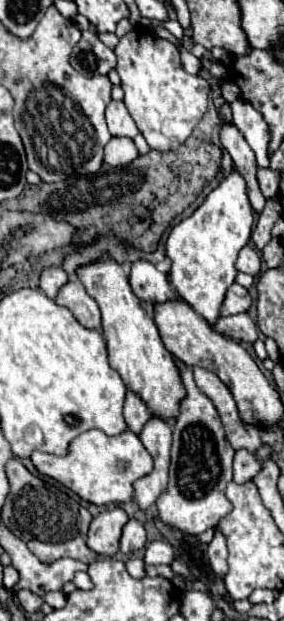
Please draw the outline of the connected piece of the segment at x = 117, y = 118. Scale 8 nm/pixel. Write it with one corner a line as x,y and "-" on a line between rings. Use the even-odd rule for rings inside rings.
112,101
106,107
106,123
112,135
116,137
136,137
138,135
138,127
132,119
132,115
128,113
126,105
122,101

